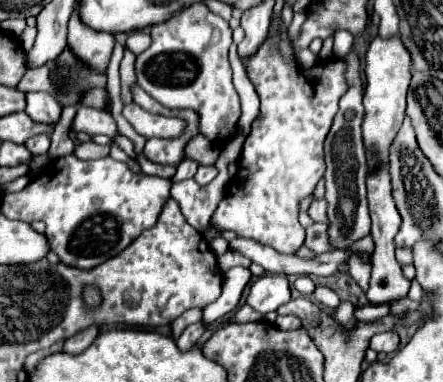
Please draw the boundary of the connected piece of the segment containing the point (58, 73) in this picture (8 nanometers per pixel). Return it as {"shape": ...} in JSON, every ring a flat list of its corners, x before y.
{"shape":[[64,50,56,60,32,68,24,74,18,88,20,90,46,90,62,104,80,104,84,90,100,86,106,88,106,74,98,74,78,62,70,50]]}

